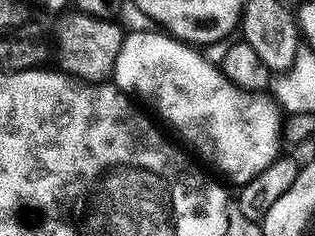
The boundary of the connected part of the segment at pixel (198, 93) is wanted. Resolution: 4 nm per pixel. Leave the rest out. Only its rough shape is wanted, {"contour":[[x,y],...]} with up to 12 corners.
{"contour":[[130,30],[113,86],[231,182],[282,154],[283,115],[196,46]]}

